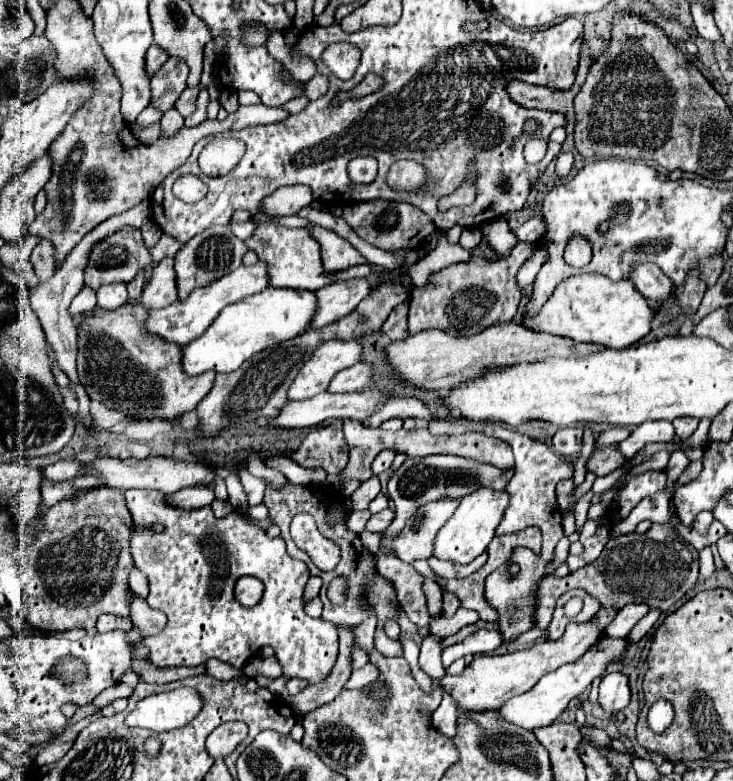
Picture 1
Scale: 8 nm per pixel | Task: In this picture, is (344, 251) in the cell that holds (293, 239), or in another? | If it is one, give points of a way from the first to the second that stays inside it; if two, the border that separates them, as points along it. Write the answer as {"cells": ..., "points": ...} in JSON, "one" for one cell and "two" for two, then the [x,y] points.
{"cells":"two","points":[[309,229],[312,236],[320,243],[321,259],[324,268],[328,272],[342,271],[349,267],[353,268],[355,265],[369,265]]}

